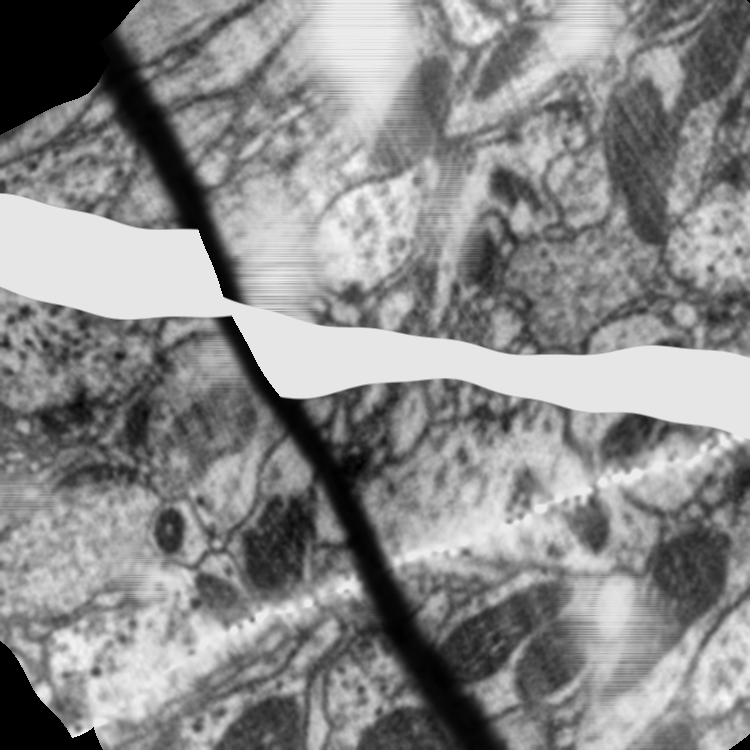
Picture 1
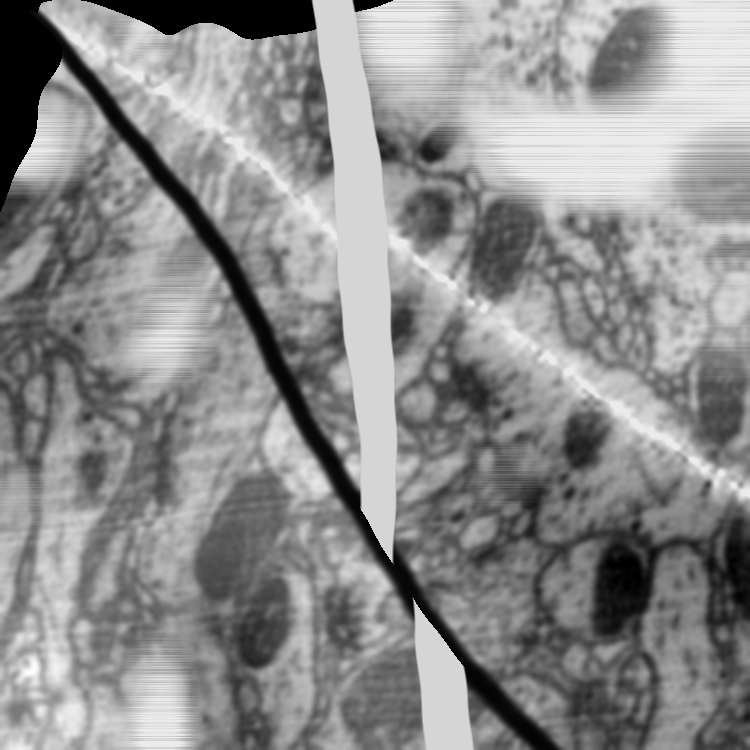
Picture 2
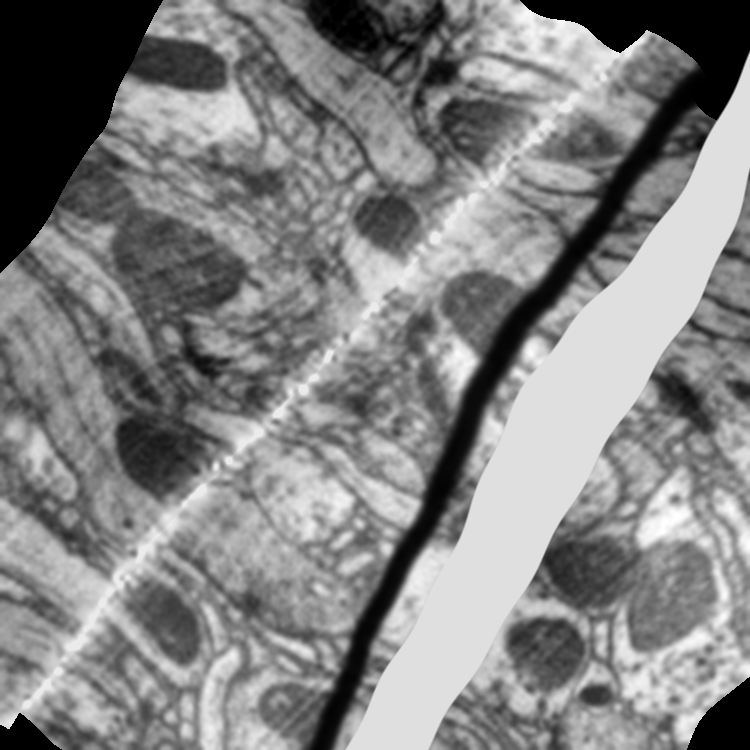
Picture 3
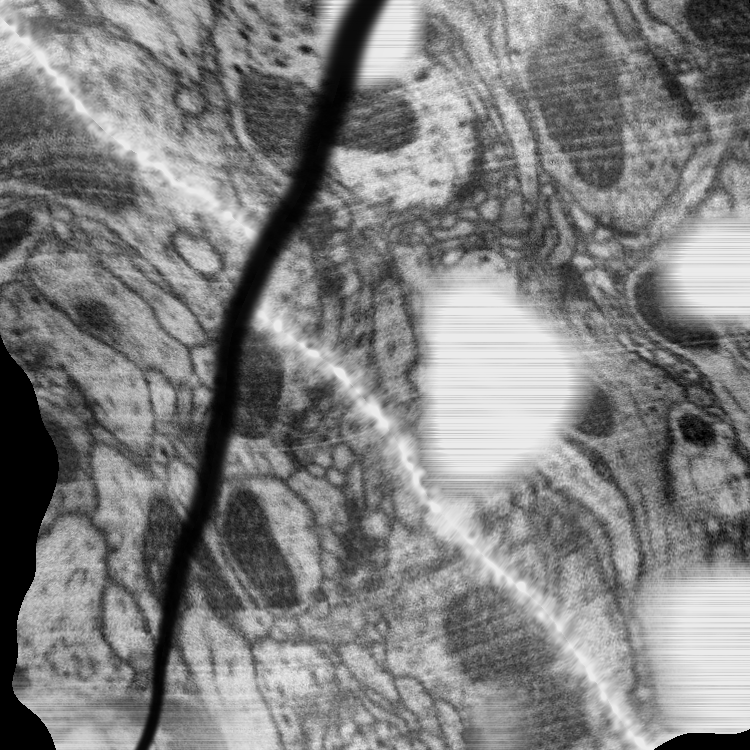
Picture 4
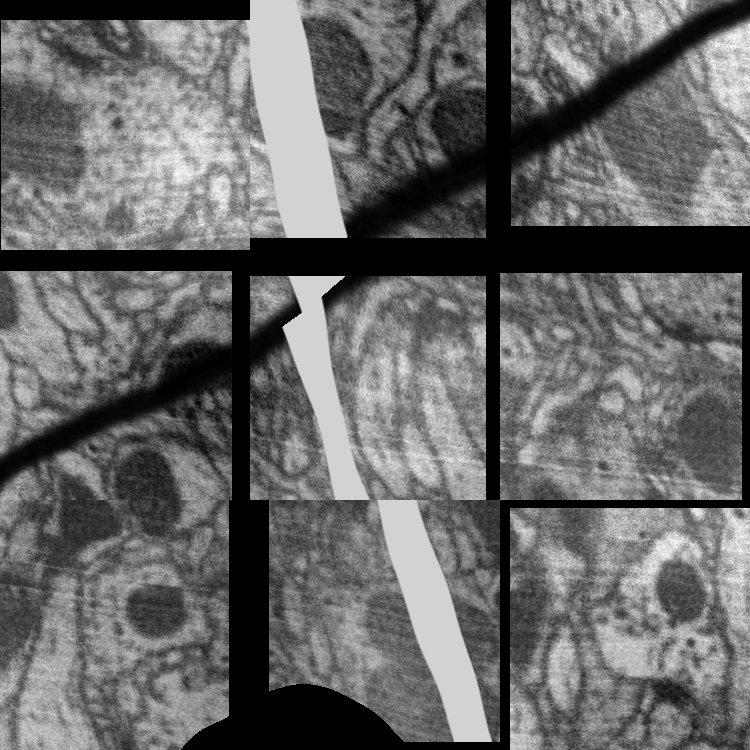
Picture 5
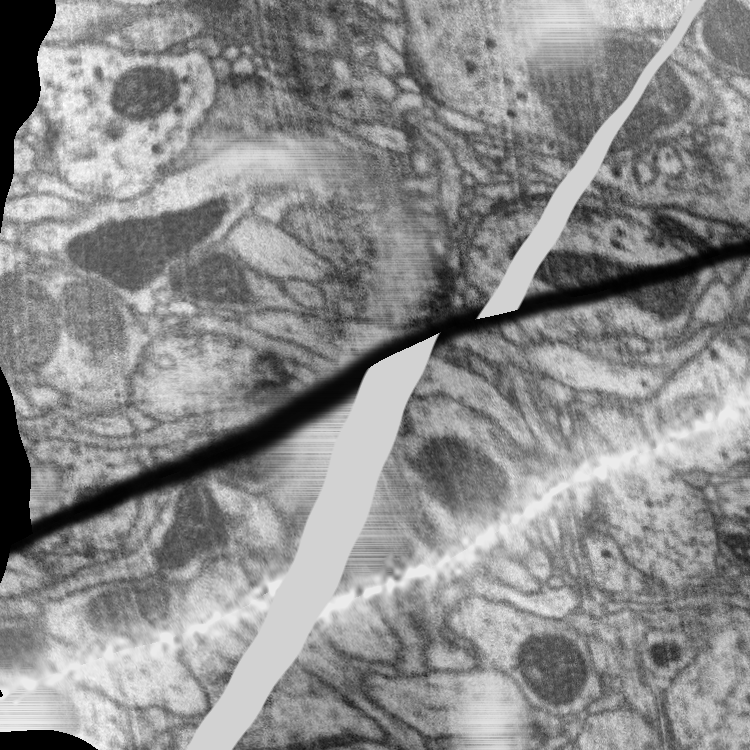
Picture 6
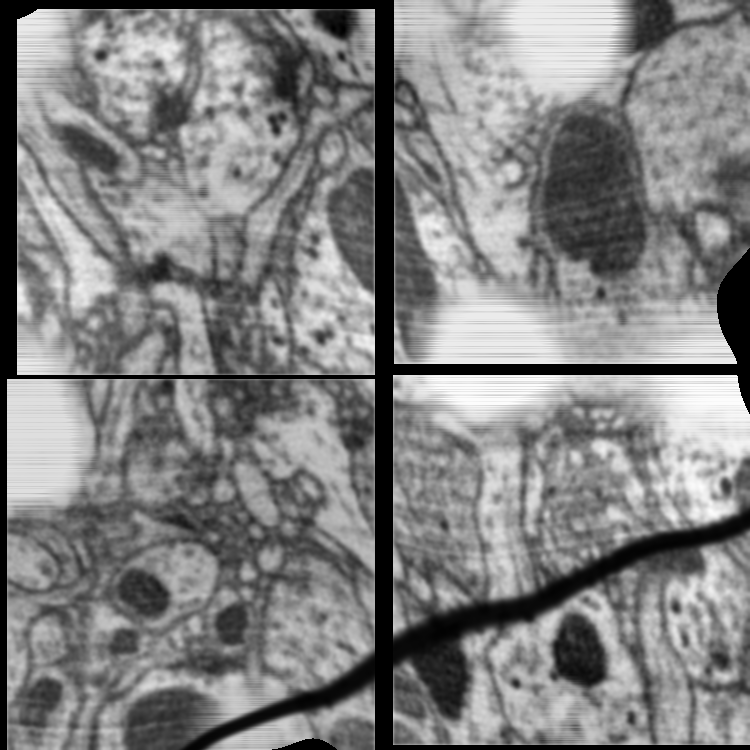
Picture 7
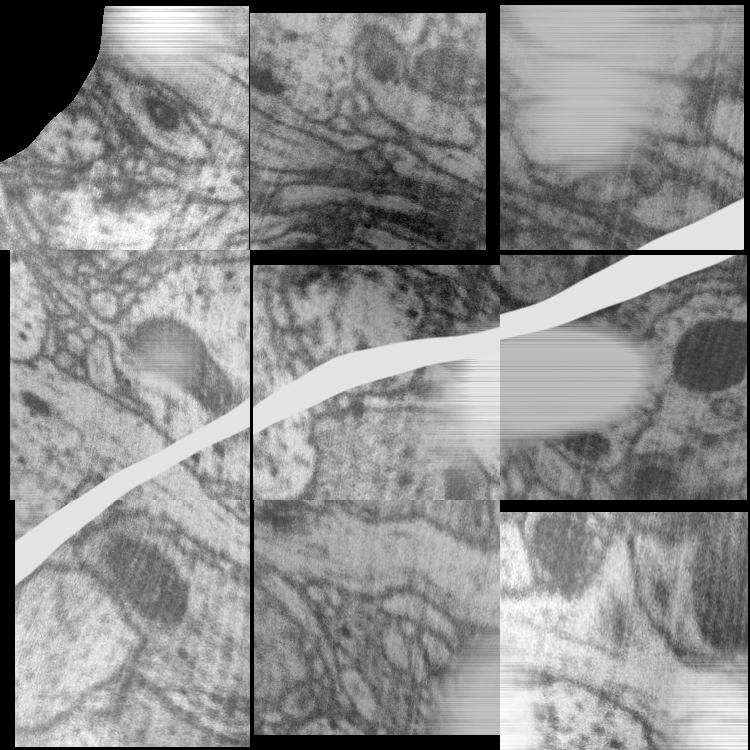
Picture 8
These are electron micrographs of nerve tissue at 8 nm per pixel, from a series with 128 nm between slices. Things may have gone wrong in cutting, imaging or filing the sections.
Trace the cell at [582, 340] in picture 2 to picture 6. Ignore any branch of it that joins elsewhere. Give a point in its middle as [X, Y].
[619, 429]

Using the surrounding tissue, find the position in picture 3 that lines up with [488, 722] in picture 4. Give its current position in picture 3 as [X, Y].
[123, 183]

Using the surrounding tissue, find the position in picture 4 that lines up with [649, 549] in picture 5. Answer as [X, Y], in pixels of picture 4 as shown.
[655, 411]

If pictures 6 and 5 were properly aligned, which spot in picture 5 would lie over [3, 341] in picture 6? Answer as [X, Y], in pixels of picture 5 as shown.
[407, 721]

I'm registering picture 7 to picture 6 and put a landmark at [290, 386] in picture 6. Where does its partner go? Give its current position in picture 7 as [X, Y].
[301, 568]

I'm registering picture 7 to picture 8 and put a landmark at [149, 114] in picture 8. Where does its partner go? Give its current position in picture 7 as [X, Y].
[114, 155]

